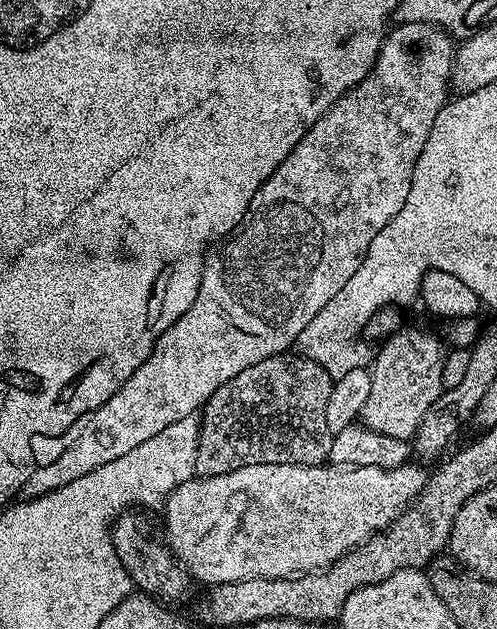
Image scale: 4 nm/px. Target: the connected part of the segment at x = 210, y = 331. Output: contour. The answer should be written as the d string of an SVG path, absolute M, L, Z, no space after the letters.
M400 21L398 25L392 25L386 31L383 43L379 45L379 55L370 72L362 75L352 90L340 96L319 117L317 124L313 124L313 128L309 128L309 132L301 136L297 148L293 148L293 152L289 152L289 156L281 160L273 176L269 176L269 180L265 180L261 188L257 188L251 207L242 222L226 238L214 243L208 249L203 259L203 275L201 284L197 288L197 298L193 300L193 304L189 304L189 310L159 337L153 352L149 352L149 358L141 364L141 368L137 368L137 372L133 372L133 376L129 376L129 380L125 380L125 384L121 384L121 388L113 392L113 396L109 396L105 404L93 408L93 412L85 412L61 435L63 447L60 448L59 455L44 466L43 463L36 465L31 471L29 480L22 488L22 493L27 498L38 498L39 495L48 494L57 488L65 488L65 484L78 480L80 476L86 476L89 472L93 472L93 468L101 468L101 464L109 464L109 460L117 460L133 452L137 444L145 444L145 440L157 436L157 432L169 428L169 424L177 424L177 420L198 415L203 405L213 396L213 392L217 392L221 384L233 380L237 372L245 372L245 368L253 368L253 364L261 364L261 360L269 360L278 354L288 353L298 343L301 332L305 332L309 320L313 320L313 316L317 316L317 312L321 312L321 308L325 308L325 304L329 304L329 300L333 300L333 296L337 296L337 292L345 288L345 280L349 280L349 276L353 276L353 272L361 268L361 260L365 260L365 252L369 252L369 244L373 244L373 236L377 236L377 232L381 232L381 228L385 228L385 224L389 224L389 220L393 220L393 216L397 216L397 212L405 208L405 200L409 197L409 188L413 184L413 172L417 168L421 148L425 148L425 140L429 140L433 120L437 120L441 108L449 101L449 79L453 57L451 35L428 22Z

